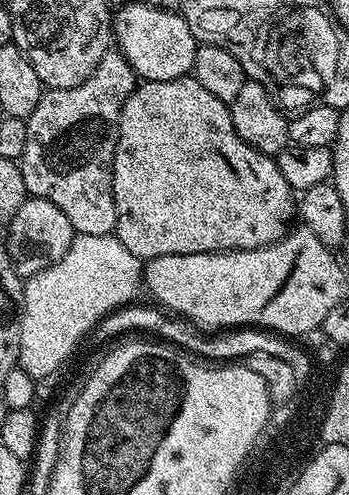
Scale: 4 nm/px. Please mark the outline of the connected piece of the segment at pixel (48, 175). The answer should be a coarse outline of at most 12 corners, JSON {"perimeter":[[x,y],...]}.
{"perimeter":[[109,48],[45,89],[18,160],[76,234],[116,229],[112,161],[137,76]]}

